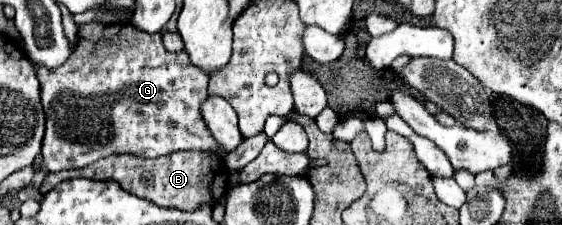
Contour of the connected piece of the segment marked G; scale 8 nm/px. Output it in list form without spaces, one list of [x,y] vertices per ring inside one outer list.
[[[83,24],[77,32],[77,48],[71,58],[53,72],[45,72],[37,66],[41,82],[41,104],[47,116],[47,130],[43,138],[43,164],[49,172],[61,172],[67,168],[85,168],[111,154],[133,154],[141,158],[157,158],[179,150],[213,152],[213,156],[225,158],[225,152],[217,152],[213,136],[201,120],[201,100],[207,94],[209,76],[197,72],[183,52],[165,52],[161,34],[147,34],[133,24]]]

